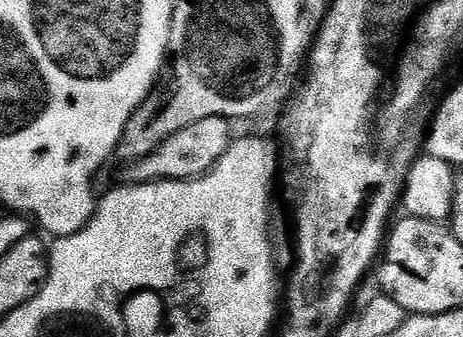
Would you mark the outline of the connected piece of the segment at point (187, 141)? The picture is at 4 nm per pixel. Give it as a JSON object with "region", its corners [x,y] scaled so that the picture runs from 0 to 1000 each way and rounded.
{"region":[[[464,344],[384,386],[384,398],[359,409],[322,463],[294,478],[283,531],[296,546],[335,546],[341,534],[423,534],[447,522],[503,421],[505,395],[492,368],[499,365],[486,347]]]}

